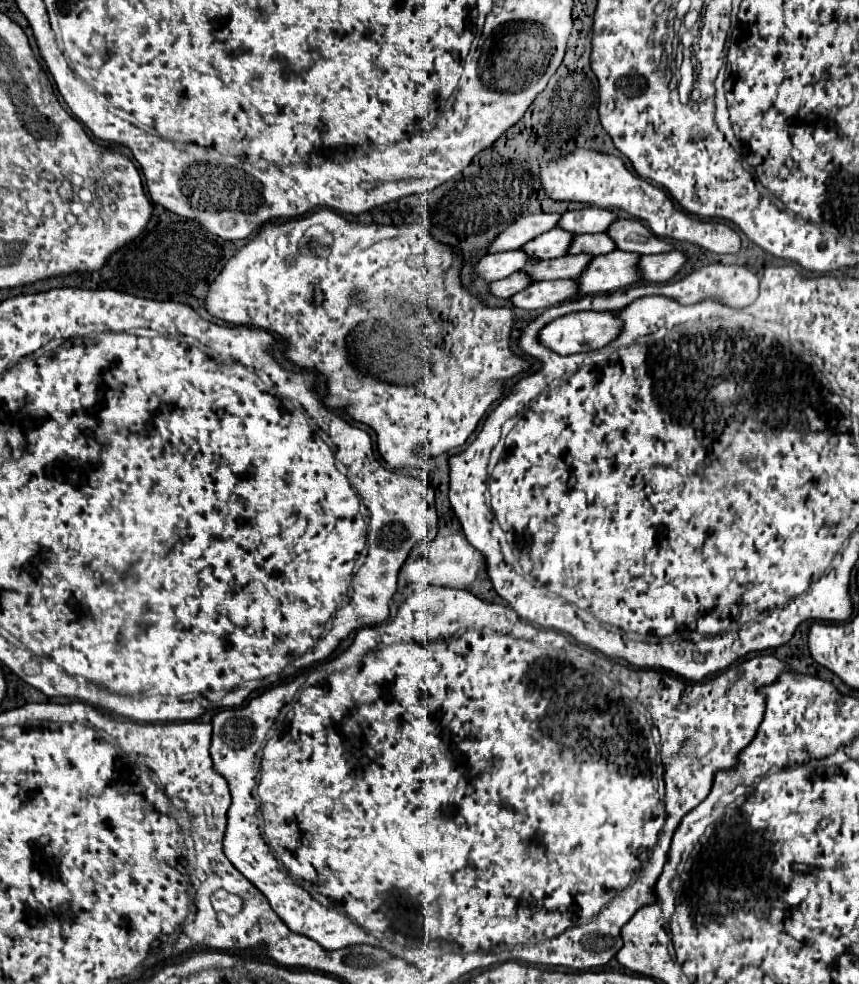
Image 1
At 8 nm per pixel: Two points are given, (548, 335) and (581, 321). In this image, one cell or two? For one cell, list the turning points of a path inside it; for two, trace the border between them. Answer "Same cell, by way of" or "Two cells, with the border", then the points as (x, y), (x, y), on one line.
Same cell, by way of (564, 327)

